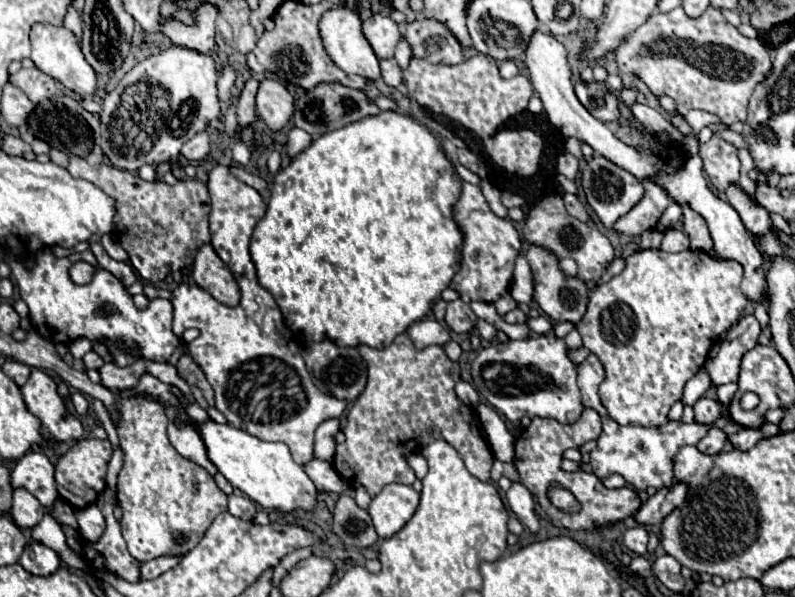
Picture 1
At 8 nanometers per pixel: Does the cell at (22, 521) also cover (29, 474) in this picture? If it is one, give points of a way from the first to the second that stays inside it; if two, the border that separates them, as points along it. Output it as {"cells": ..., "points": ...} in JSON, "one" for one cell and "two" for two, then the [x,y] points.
{"cells":"two","points":[[15,488],[23,487],[27,489],[38,499],[39,504],[42,504],[48,513]]}

